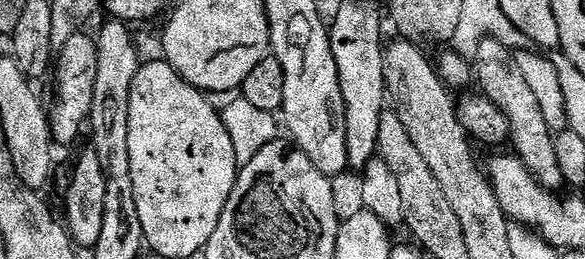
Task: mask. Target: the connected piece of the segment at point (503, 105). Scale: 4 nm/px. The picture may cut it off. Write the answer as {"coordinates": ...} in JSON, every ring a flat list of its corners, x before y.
{"coordinates":[[487,37,478,47,478,53,474,60,474,77,480,80,479,92,489,97,506,119,510,119,510,142,515,156,520,158,525,167,536,176,542,187,553,191,565,188,562,171,558,168,558,158,554,152,554,131,546,123,541,108,538,107,538,98,534,91,526,83,521,68,518,67,516,53,507,49,502,43,492,37]]}

